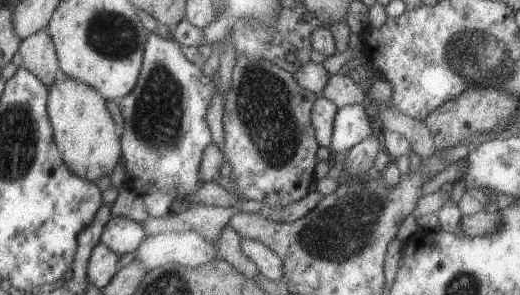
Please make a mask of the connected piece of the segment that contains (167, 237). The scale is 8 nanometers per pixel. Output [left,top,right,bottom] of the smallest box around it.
[134,230,218,271]

